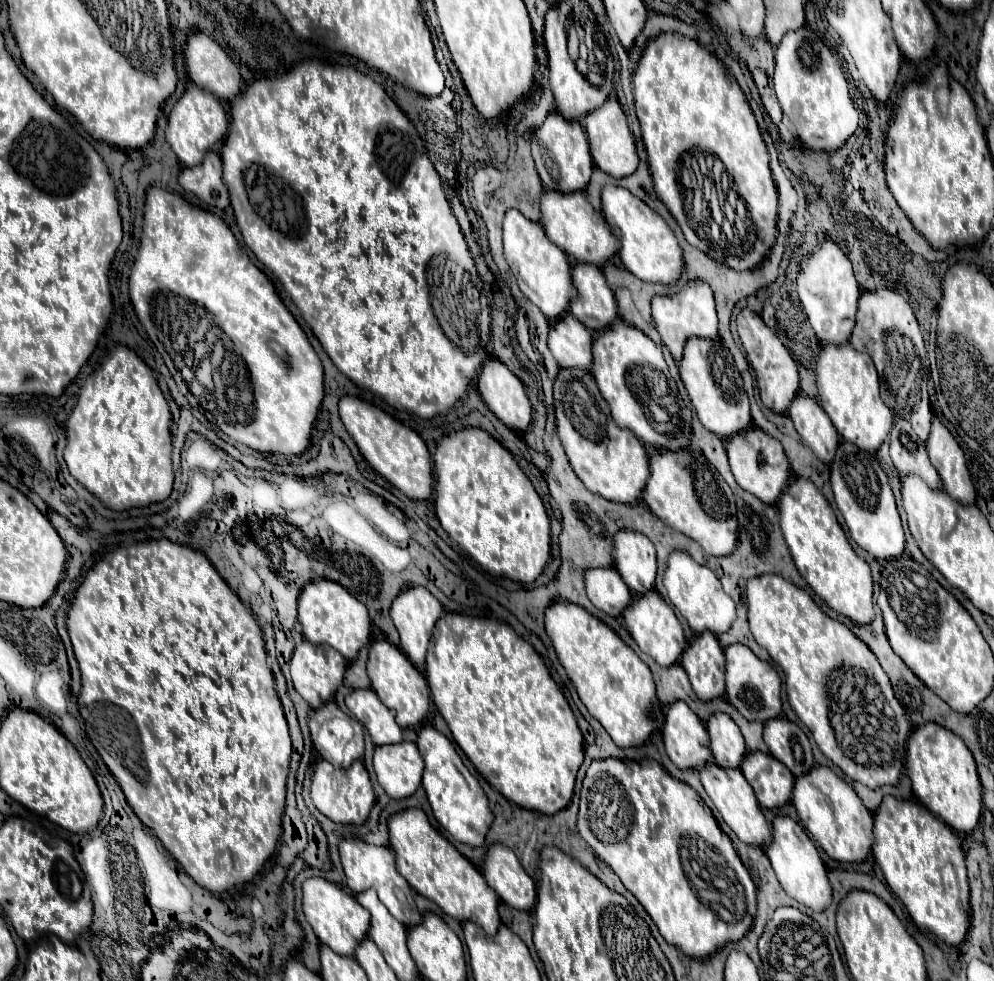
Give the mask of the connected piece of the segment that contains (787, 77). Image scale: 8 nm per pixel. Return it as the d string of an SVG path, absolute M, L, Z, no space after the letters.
M800 27L782 37L776 49L774 89L784 115L794 123L800 143L814 151L836 151L858 127L858 111L848 95L846 77L830 49L810 31Z

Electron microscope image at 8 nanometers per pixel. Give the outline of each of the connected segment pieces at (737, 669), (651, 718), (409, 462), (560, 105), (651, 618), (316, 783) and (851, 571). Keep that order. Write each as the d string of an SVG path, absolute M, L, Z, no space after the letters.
M730 645L726 647L726 689L728 701L748 719L748 721L768 721L782 713L780 701L780 677L778 671L770 665L760 661L746 645Z
M568 601L552 603L546 609L544 623L580 701L586 705L588 713L600 721L618 747L638 747L656 729L662 729L664 715L660 713L660 703L656 701L652 673L612 629Z
M350 395L342 397L338 403L338 409L340 409L340 419L344 427L354 439L354 443L358 445L360 453L384 479L388 479L396 489L400 489L410 499L424 501L432 497L434 493L432 459L426 443L416 431L404 427L402 423L398 423L394 417L390 417L376 405L370 405L358 397L350 397Z
M560 7L558 9L550 9L546 13L546 25L544 25L544 45L546 45L546 53L548 53L548 79L550 79L550 89L554 93L554 101L556 101L556 111L566 119L566 121L578 121L584 115L588 115L590 111L598 109L606 99L608 93L592 87L582 73L578 73L574 61L568 55L566 49L568 43L568 33L566 33L566 23L560 19Z
M656 591L646 593L646 597L638 597L634 601L634 605L630 605L630 609L626 609L624 625L626 625L628 633L632 635L632 639L638 643L638 647L642 651L646 651L654 661L658 661L660 667L670 667L670 665L678 663L678 659L682 657L682 653L686 649L686 637L684 637L678 617L674 615L672 607L666 601L662 601L662 597Z
M320 761L314 771L312 779L312 801L314 805L332 821L336 823L352 823L352 825L362 825L376 801L372 781L368 777L368 771L364 769L362 761L354 761L348 769L336 769L328 761Z
M796 479L788 485L778 501L780 511L780 529L786 539L786 545L792 553L798 573L806 579L812 591L826 601L830 609L848 617L856 625L868 625L874 621L872 607L872 575L868 563L854 553L842 527L836 521L836 515L812 481Z

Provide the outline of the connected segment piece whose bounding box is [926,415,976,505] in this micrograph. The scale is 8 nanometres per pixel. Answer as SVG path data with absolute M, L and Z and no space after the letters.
M936 415L932 417L932 433L926 441L926 451L942 479L942 489L954 501L962 505L974 505L976 493L970 481L964 451Z

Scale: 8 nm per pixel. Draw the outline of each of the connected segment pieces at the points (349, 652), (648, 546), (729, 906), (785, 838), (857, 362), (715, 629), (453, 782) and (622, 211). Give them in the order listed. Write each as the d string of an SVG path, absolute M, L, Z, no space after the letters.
M316 579L304 587L298 599L298 621L302 627L302 635L308 641L328 643L348 661L356 659L358 651L370 641L370 617L366 607L342 585L328 579Z
M626 531L614 539L616 571L632 593L644 595L654 589L656 579L656 551L650 539L642 533Z
M602 759L602 761L592 761L586 777L584 777L584 785L580 791L580 813L578 813L578 833L582 835L582 839L594 849L594 853L606 861L612 871L620 877L620 881L624 883L624 887L640 901L640 905L646 909L646 913L652 917L652 921L656 923L660 935L670 943L676 945L682 953L686 953L688 957L694 959L704 959L714 955L718 949L722 949L726 943L732 941L740 941L752 927L754 917L756 917L756 885L750 879L750 873L746 871L746 867L742 865L732 841L728 839L728 835L722 833L722 829L718 827L712 811L704 805L704 801L700 799L700 795L686 783L674 779L668 775L666 769L662 769L654 759L646 759L642 763L636 761L620 761L620 759Z
M776 817L772 829L774 829L774 839L766 847L766 855L772 863L778 881L782 883L786 893L796 901L800 901L802 905L814 911L824 911L832 901L832 887L826 877L826 867L818 855L818 849L814 847L806 831L790 817Z
M850 343L824 345L816 361L816 387L820 405L840 437L862 451L876 453L894 425L894 413L880 399L880 381L870 355L858 353Z
M672 553L668 559L668 569L664 575L664 587L668 591L670 603L678 609L678 613L688 621L694 633L710 631L714 635L726 633L736 619L736 605L728 593L724 593L720 579L708 569L692 561L686 553Z
M426 725L418 731L418 751L426 763L424 775L422 775L422 787L426 791L428 803L432 807L432 813L436 821L460 843L468 847L480 847L486 839L486 833L492 825L492 811L488 807L488 799L476 781L476 777L464 767L460 755L456 753L454 745L448 741L446 735L436 731L434 727Z
M606 185L602 193L602 205L606 223L610 225L612 233L620 237L620 259L624 267L638 279L648 283L662 283L662 285L676 283L684 269L684 257L678 239L674 237L668 223L624 187Z

